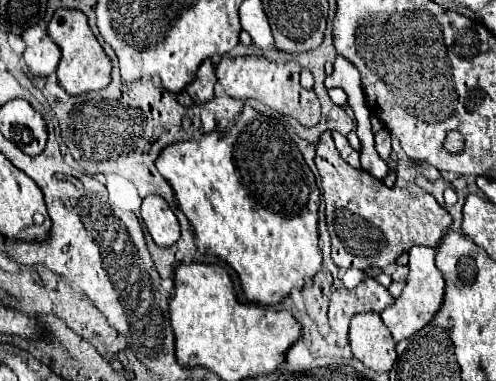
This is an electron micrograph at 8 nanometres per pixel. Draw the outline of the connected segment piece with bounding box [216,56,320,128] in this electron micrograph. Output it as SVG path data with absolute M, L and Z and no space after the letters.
M222 56L222 60L216 66L218 82L222 84L228 96L242 100L248 98L258 100L280 114L296 118L302 126L312 128L320 122L320 102L314 90L304 90L300 86L298 74L300 66L296 62L272 62L264 56L236 56L236 58Z

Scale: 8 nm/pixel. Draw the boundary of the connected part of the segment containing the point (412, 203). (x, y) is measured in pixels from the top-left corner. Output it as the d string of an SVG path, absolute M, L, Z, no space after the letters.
M324 132L316 146L316 166L322 178L328 232L332 238L332 260L340 268L386 268L412 246L438 248L438 242L452 226L452 216L436 198L416 186L408 168L398 172L394 188L376 182L368 172L348 166L330 136Z

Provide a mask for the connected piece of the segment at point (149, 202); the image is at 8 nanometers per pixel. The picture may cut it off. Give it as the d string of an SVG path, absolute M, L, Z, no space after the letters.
M146 196L142 202L142 220L158 246L172 246L180 238L178 218L158 196Z

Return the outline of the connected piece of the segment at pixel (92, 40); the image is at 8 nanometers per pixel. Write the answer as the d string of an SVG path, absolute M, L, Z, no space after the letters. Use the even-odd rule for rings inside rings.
M68 8L56 10L56 14L52 16L52 20L48 24L48 34L58 44L60 52L62 52L56 76L58 76L58 82L62 84L62 88L70 96L78 96L78 94L92 92L92 90L102 90L110 84L112 62L104 54L104 50L98 44L96 36L92 34L92 30L88 26L88 18L86 18L84 12L68 10Z

